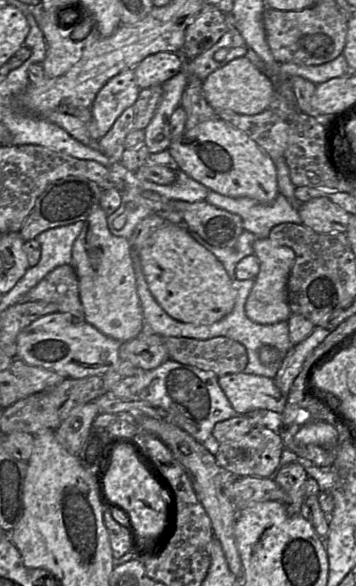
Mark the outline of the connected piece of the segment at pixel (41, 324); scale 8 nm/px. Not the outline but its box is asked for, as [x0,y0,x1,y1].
[17,311,121,379]

